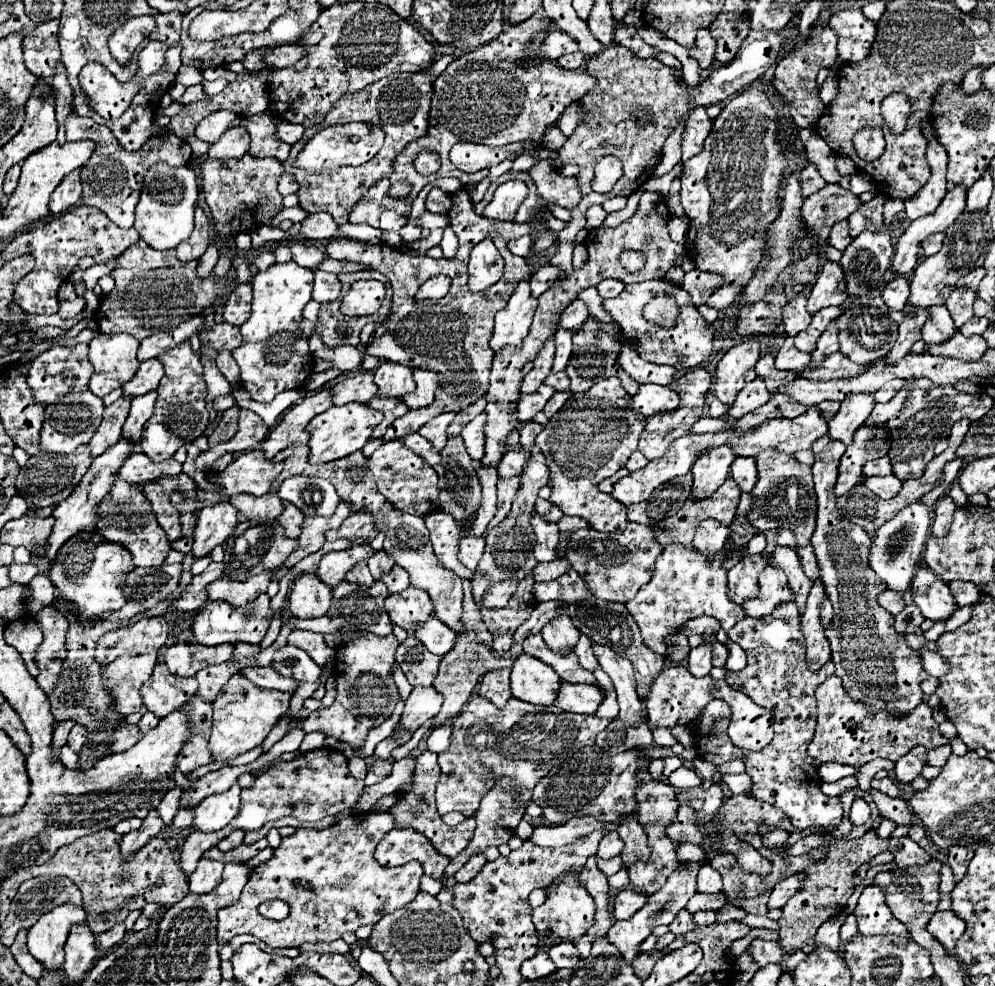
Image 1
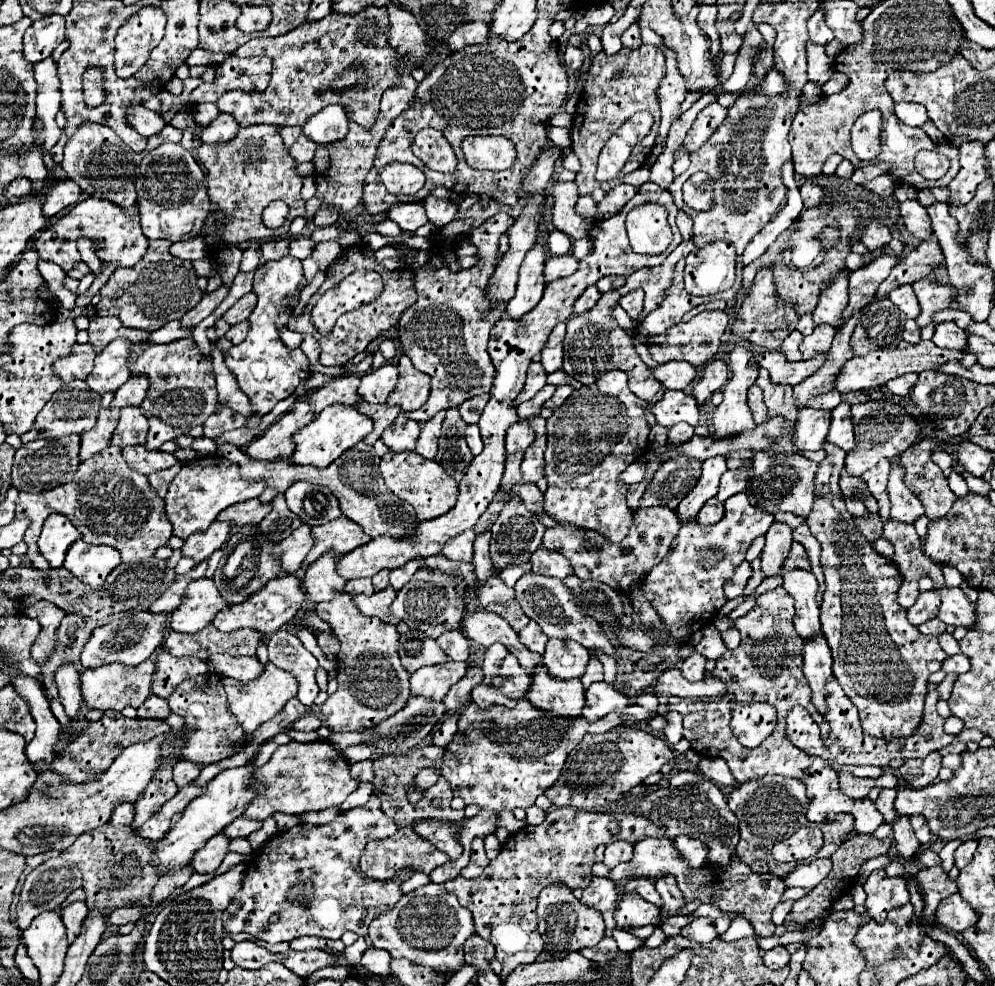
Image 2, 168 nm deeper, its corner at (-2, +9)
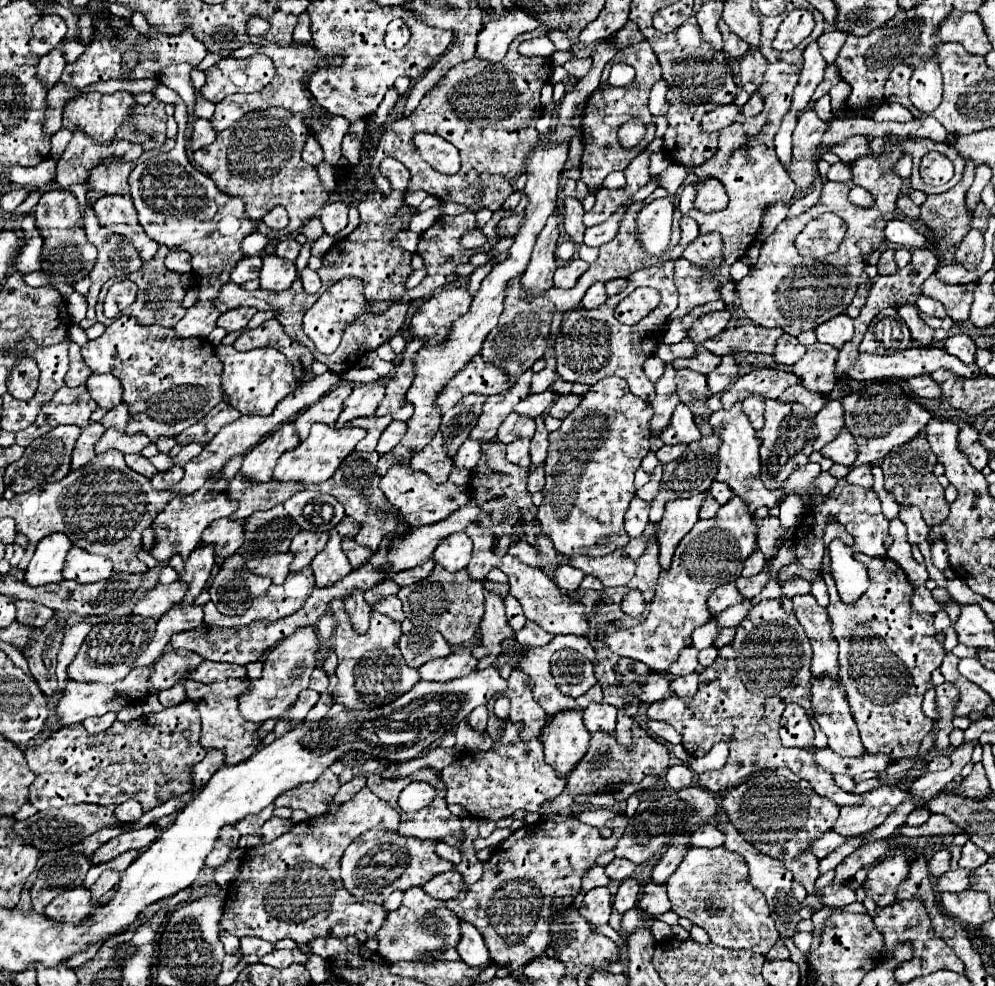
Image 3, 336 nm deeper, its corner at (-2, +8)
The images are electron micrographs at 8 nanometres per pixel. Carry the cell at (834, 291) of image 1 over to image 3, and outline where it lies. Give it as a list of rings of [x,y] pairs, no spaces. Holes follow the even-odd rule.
[[[836,316],[828,320],[828,324],[820,324],[820,328],[816,328],[816,336],[818,342],[830,344],[840,350],[854,336],[854,320],[850,316]]]

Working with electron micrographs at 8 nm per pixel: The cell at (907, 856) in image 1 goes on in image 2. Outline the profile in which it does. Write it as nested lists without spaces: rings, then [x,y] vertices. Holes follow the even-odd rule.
[[[920,847],[914,855],[914,861],[920,863],[922,867],[934,867],[934,865],[940,865],[940,857],[938,853],[934,853],[932,849],[926,849],[926,847]]]

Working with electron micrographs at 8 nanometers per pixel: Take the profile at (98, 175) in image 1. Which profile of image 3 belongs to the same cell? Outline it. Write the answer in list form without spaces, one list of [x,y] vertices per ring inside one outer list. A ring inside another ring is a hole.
[[[116,162],[104,164],[90,172],[88,186],[96,192],[106,194],[128,194],[128,176],[134,170],[136,162]]]

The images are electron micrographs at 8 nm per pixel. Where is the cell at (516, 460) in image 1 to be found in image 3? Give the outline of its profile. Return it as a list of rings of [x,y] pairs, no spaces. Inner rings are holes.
[[[512,412],[500,424],[498,434],[496,434],[496,438],[500,442],[504,442],[504,444],[510,444],[510,442],[514,442],[516,438],[522,438],[522,436],[526,436],[526,438],[534,436],[534,420],[528,418],[528,416],[520,416],[516,412]]]

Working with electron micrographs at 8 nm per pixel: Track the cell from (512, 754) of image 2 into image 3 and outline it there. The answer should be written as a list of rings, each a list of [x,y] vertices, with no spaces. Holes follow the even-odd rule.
[[[504,720],[502,738],[490,752],[480,752],[472,758],[468,756],[466,764],[464,760],[456,760],[446,766],[440,772],[448,790],[446,802],[464,806],[472,818],[488,818],[496,822],[518,810],[538,812],[544,802],[554,800],[564,790],[564,780],[560,780],[560,776],[552,772],[552,766],[544,762],[542,742],[530,740],[530,744],[524,744],[518,732],[516,724]]]

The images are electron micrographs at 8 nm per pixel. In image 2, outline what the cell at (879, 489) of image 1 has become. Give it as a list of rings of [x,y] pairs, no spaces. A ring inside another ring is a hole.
[[[902,465],[892,467],[886,493],[888,493],[890,503],[892,503],[892,509],[890,509],[892,519],[904,521],[904,523],[914,523],[916,517],[924,515],[922,501],[904,483],[904,467]]]

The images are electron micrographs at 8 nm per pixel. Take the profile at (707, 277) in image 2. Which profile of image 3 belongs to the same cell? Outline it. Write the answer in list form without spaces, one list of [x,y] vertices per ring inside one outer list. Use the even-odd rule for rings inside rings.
[[[700,234],[694,242],[688,244],[688,248],[682,254],[688,262],[698,264],[706,270],[714,270],[714,266],[720,262],[722,256],[722,240],[720,234]]]

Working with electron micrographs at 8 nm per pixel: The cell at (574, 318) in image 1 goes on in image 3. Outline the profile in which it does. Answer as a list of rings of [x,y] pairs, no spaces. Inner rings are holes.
[[[596,282],[596,284],[592,284],[592,286],[588,288],[588,292],[584,294],[584,298],[582,298],[582,308],[586,308],[586,310],[598,308],[600,304],[604,304],[606,298],[608,298],[608,296],[606,296],[606,290],[604,290],[604,282]]]

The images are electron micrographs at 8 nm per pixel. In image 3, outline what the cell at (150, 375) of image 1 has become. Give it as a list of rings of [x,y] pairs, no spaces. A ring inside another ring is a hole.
[[[120,402],[118,406],[114,406],[112,410],[106,412],[106,416],[100,420],[100,424],[104,424],[104,428],[116,428],[122,432],[128,424],[128,418],[130,418],[128,406],[124,402]]]

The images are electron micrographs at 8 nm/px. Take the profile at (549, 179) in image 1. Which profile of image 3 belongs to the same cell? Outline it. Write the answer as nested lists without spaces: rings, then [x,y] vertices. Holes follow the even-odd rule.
[[[566,198],[564,200],[564,232],[576,244],[582,244],[584,230],[586,230],[586,226],[582,224],[582,216],[584,216],[582,204],[576,198]]]

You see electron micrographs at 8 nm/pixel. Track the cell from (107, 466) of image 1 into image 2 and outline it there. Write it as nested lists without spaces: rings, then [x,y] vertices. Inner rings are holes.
[[[54,513],[46,519],[42,527],[38,547],[40,547],[40,553],[46,557],[46,561],[50,563],[50,567],[56,569],[64,563],[66,549],[80,537],[82,537],[80,529],[74,527],[66,515]]]

